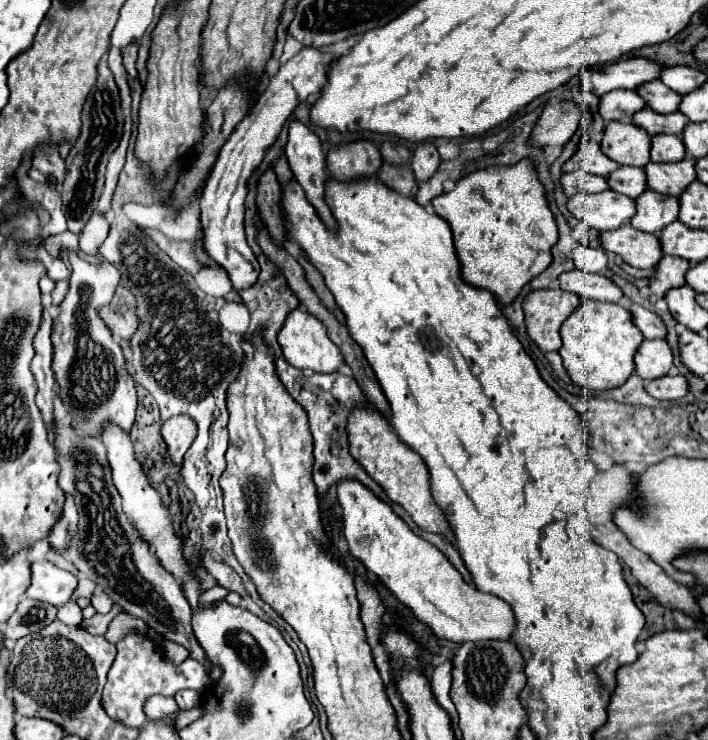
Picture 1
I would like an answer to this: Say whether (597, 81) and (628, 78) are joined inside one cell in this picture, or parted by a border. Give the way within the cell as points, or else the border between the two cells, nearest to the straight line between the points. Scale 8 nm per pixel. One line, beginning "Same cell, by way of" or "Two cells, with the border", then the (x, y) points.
Same cell, by way of (613, 79)

